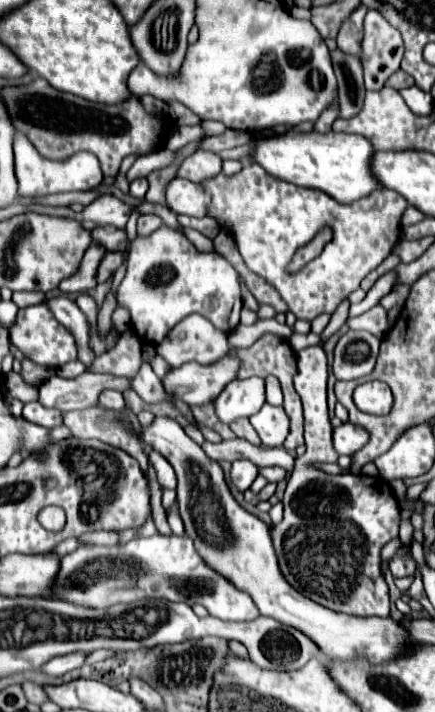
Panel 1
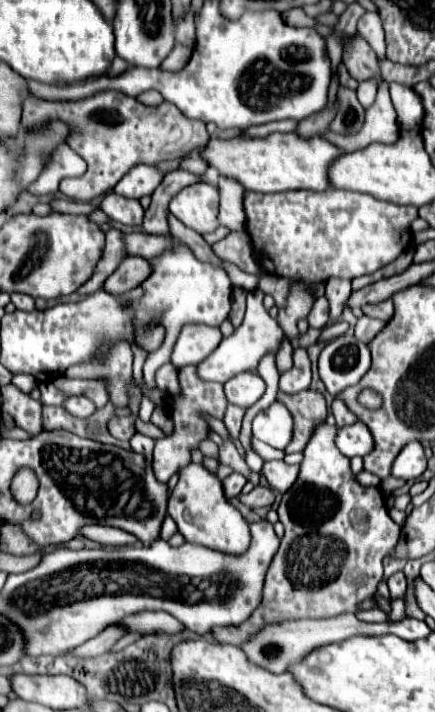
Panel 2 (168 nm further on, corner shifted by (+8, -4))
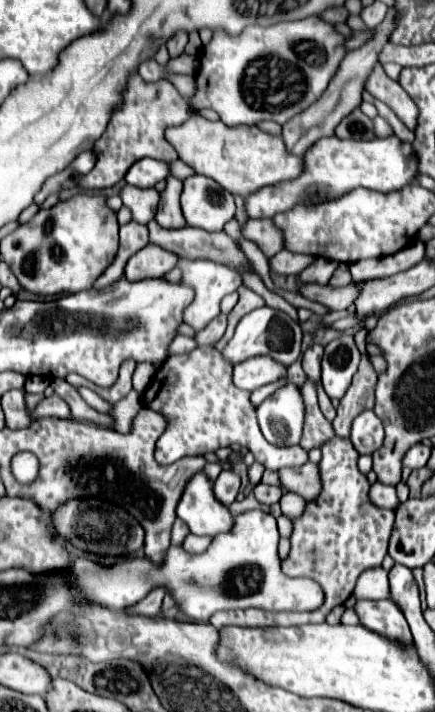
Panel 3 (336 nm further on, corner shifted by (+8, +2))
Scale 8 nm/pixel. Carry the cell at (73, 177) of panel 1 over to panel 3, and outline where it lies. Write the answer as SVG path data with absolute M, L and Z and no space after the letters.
M86 151L86 153L78 155L78 159L74 159L74 163L68 165L68 169L74 169L74 171L78 171L78 173L84 175L84 173L88 173L94 167L94 163L96 163L94 155L90 151Z

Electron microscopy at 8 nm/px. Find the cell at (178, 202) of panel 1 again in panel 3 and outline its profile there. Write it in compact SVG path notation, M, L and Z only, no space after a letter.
M192 175L184 179L182 213L190 227L206 231L222 231L234 217L234 197L206 175Z

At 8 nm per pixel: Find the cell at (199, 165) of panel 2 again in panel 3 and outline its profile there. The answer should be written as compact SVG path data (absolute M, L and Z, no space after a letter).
M142 159L130 167L126 173L126 183L134 187L154 187L158 181L164 181L170 175L170 167L164 161Z

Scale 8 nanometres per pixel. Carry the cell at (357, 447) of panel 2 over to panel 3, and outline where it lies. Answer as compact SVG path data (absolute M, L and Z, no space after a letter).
M364 411L354 419L350 441L360 455L370 455L382 445L384 429L380 419L374 415L374 411Z

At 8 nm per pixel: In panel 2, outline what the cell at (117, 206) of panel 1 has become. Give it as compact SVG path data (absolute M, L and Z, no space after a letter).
M108 193L100 205L100 209L110 215L110 219L122 223L122 225L142 225L144 209L138 199L128 199L118 193Z

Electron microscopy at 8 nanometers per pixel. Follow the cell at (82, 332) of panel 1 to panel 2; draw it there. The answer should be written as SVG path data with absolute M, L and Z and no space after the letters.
M12 293L12 303L22 311L34 309L34 299L30 295L24 295L24 293Z

